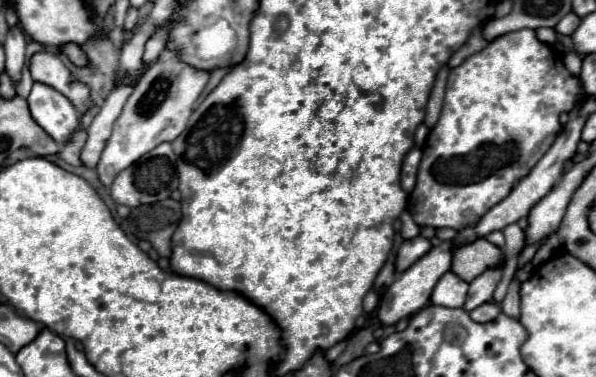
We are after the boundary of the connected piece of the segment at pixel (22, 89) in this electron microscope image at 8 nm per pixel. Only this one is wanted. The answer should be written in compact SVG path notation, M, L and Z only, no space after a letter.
M25 65L25 69L21 71L21 79L19 79L19 83L17 83L17 93L19 93L21 97L27 97L29 91L31 91L31 85L33 85L33 79L31 79L31 75L29 75L29 67Z

